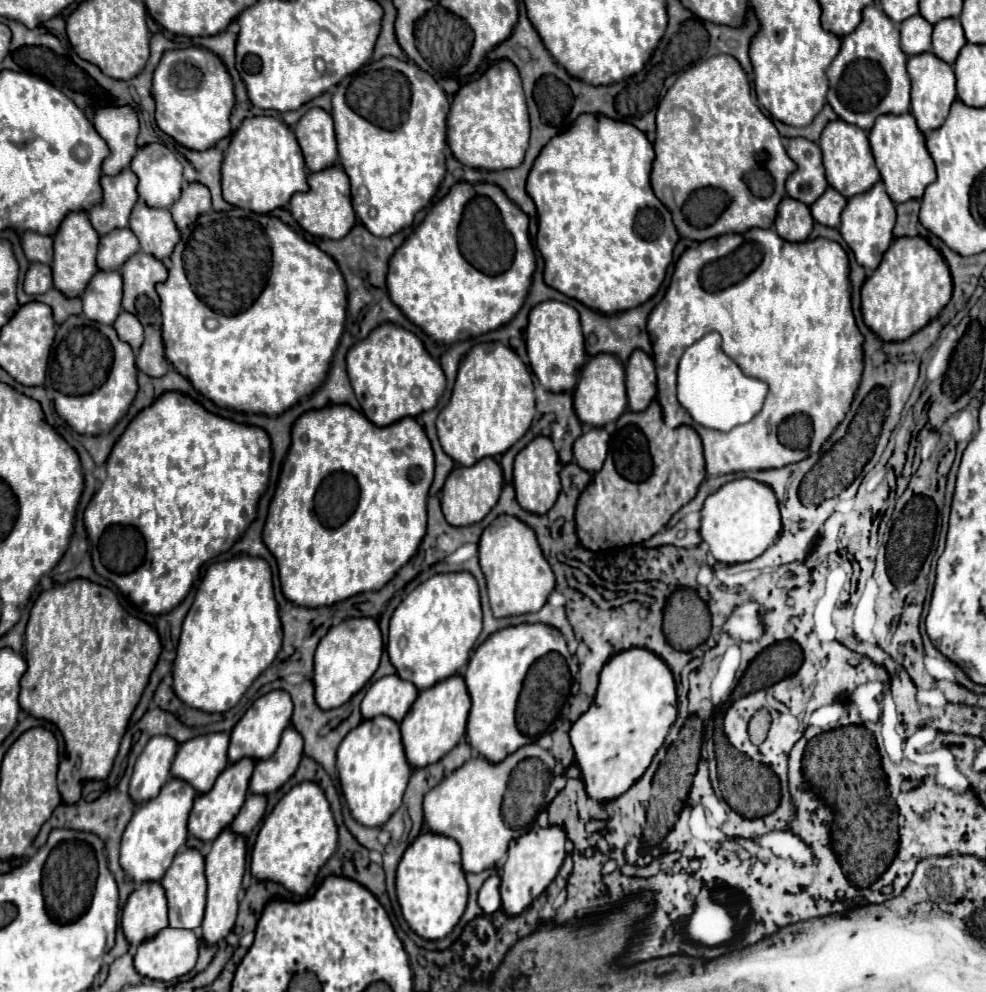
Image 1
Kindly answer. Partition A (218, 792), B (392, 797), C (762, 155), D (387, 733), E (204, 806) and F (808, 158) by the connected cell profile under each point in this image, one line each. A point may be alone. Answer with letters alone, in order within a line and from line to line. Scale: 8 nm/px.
A E
B D
C
F

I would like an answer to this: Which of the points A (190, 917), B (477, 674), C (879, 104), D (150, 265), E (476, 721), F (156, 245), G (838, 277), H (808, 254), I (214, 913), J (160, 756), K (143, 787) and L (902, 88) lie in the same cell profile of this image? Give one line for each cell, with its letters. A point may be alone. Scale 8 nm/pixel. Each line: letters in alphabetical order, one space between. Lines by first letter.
A
B E
C L
D
F
G H
I
J K

